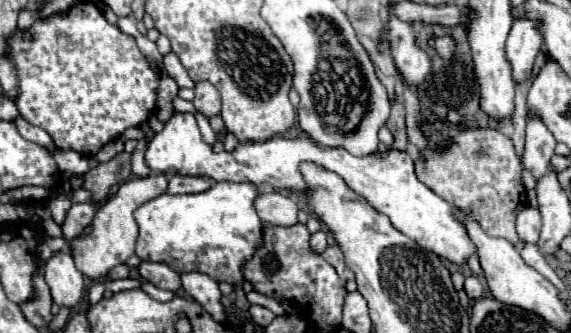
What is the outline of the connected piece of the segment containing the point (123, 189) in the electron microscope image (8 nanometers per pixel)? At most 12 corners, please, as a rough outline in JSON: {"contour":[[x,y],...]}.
{"contour":[[165,173],[135,177],[67,239],[91,279],[135,253],[133,211],[167,191]]}

